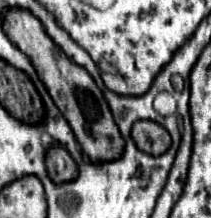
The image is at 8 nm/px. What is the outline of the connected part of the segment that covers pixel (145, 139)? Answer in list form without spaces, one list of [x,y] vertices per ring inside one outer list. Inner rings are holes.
[[[136,121],[132,127],[132,139],[144,153],[162,155],[170,147],[168,131],[156,121]]]

